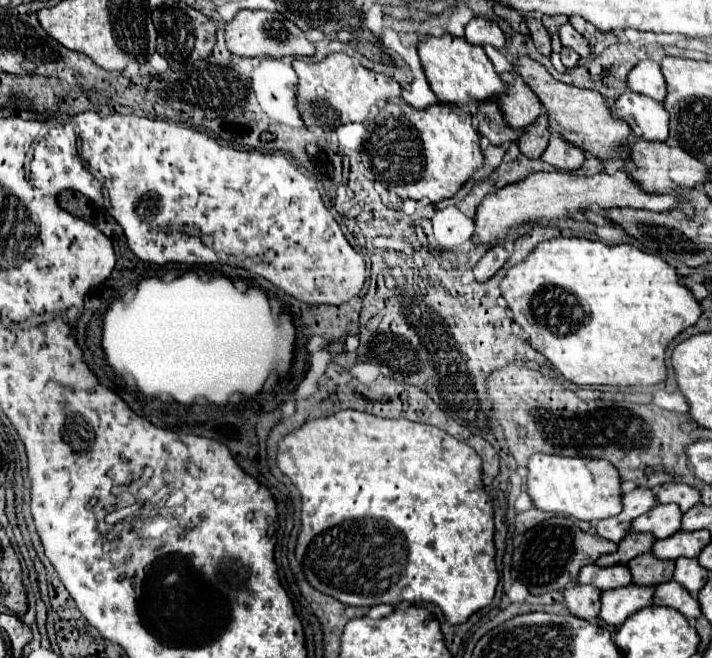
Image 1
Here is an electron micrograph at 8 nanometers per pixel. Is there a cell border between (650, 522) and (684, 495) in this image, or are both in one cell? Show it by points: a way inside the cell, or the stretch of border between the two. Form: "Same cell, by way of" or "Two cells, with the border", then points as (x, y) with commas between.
Two cells, with the border (657, 503), (674, 503), (675, 505), (679, 506), (680, 512), (682, 512), (683, 515)

